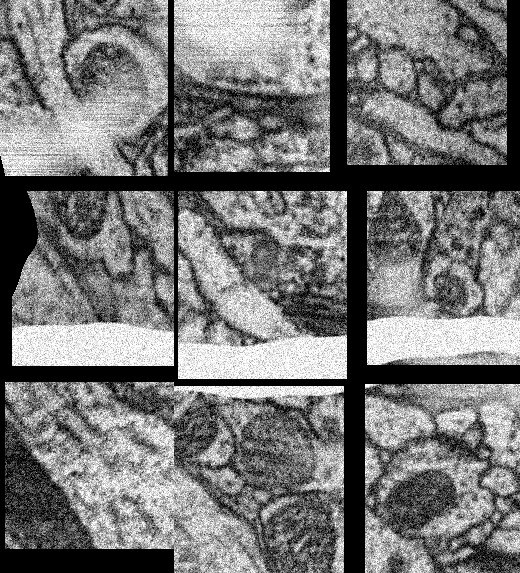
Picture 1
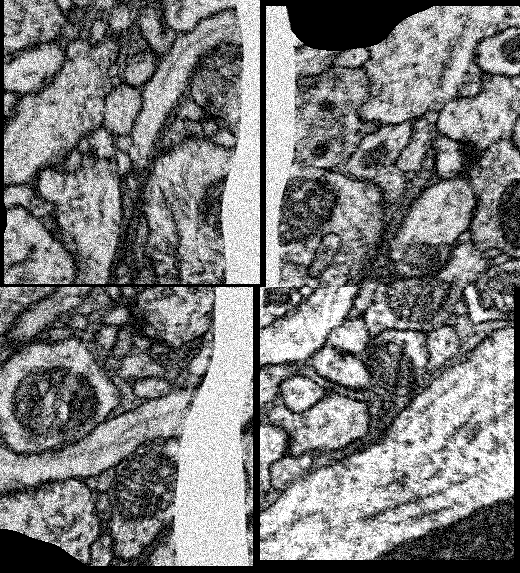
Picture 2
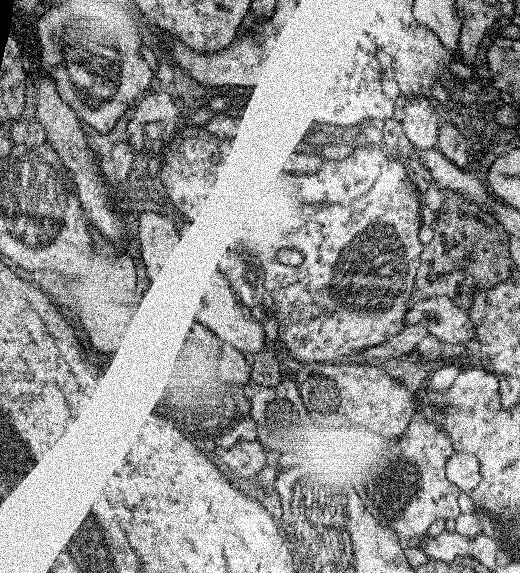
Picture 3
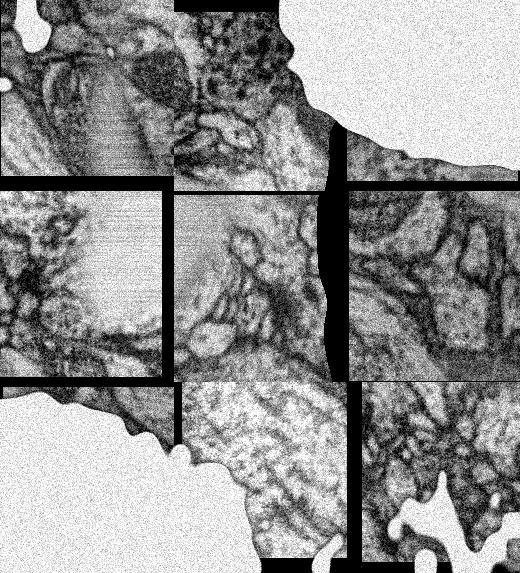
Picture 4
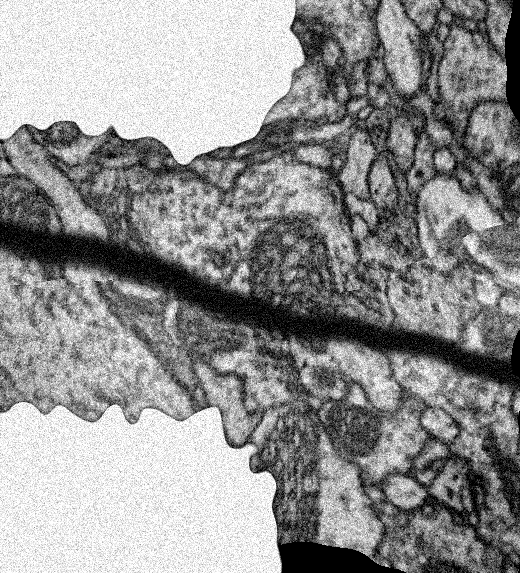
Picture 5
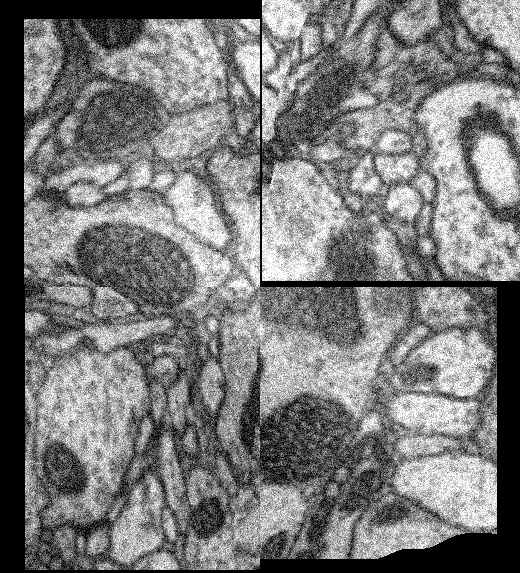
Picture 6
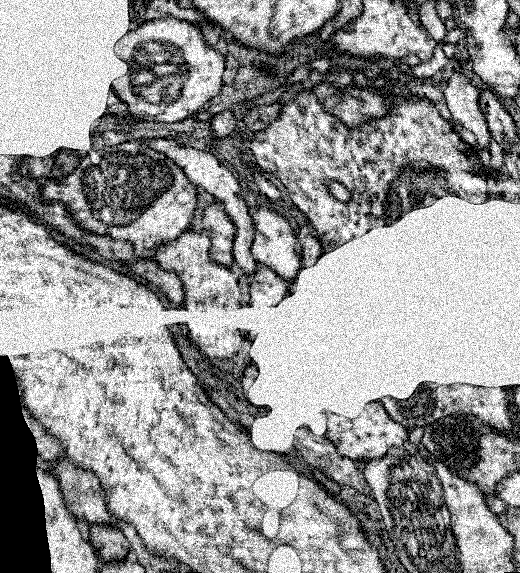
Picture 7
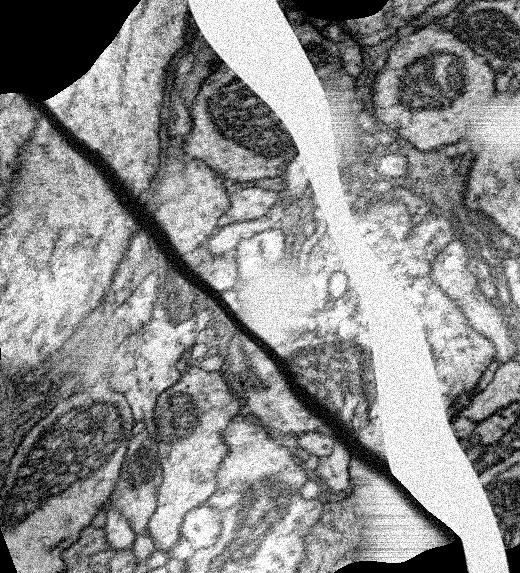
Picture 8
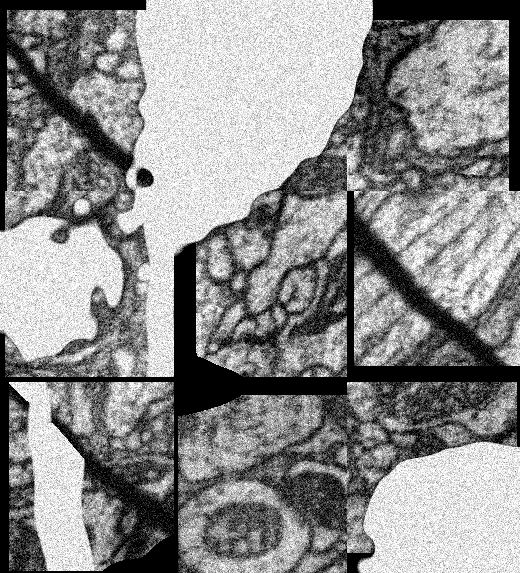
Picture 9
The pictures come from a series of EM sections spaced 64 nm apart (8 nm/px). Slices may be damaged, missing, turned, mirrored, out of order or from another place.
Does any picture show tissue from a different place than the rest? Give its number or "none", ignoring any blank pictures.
6

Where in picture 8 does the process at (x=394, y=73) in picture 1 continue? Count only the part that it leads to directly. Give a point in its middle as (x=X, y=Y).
(x=511, y=379)

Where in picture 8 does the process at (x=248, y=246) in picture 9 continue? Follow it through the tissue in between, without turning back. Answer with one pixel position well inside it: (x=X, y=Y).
(x=134, y=495)

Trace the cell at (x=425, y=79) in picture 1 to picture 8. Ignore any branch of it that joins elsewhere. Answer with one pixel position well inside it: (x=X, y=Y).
(x=489, y=432)

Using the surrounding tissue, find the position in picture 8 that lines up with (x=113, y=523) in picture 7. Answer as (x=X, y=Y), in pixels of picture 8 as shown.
(x=3, y=155)

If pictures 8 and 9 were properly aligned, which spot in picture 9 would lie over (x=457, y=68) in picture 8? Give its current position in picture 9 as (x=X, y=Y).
(x=276, y=525)

